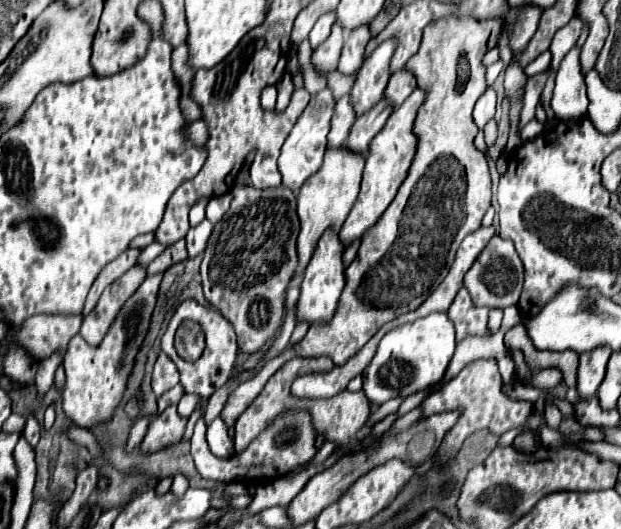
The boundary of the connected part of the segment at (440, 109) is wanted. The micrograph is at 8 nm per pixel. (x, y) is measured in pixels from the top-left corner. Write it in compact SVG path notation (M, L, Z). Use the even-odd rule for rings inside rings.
M464 17L462 21L436 21L426 27L418 53L410 57L404 67L414 73L418 87L426 91L424 103L414 121L418 147L408 177L376 227L362 237L358 255L346 269L346 287L334 319L308 329L306 337L296 347L286 347L276 359L268 361L256 377L232 391L220 413L228 427L234 427L240 413L262 391L270 375L294 355L328 355L334 365L342 365L364 347L384 323L416 309L444 279L462 239L480 227L480 221L490 207L492 181L488 161L474 145L478 127L472 109L486 89L482 57L496 45L500 29L502 21L498 19L478 20L474 17ZM462 59L470 65L466 81L460 81L458 77L458 65Z

